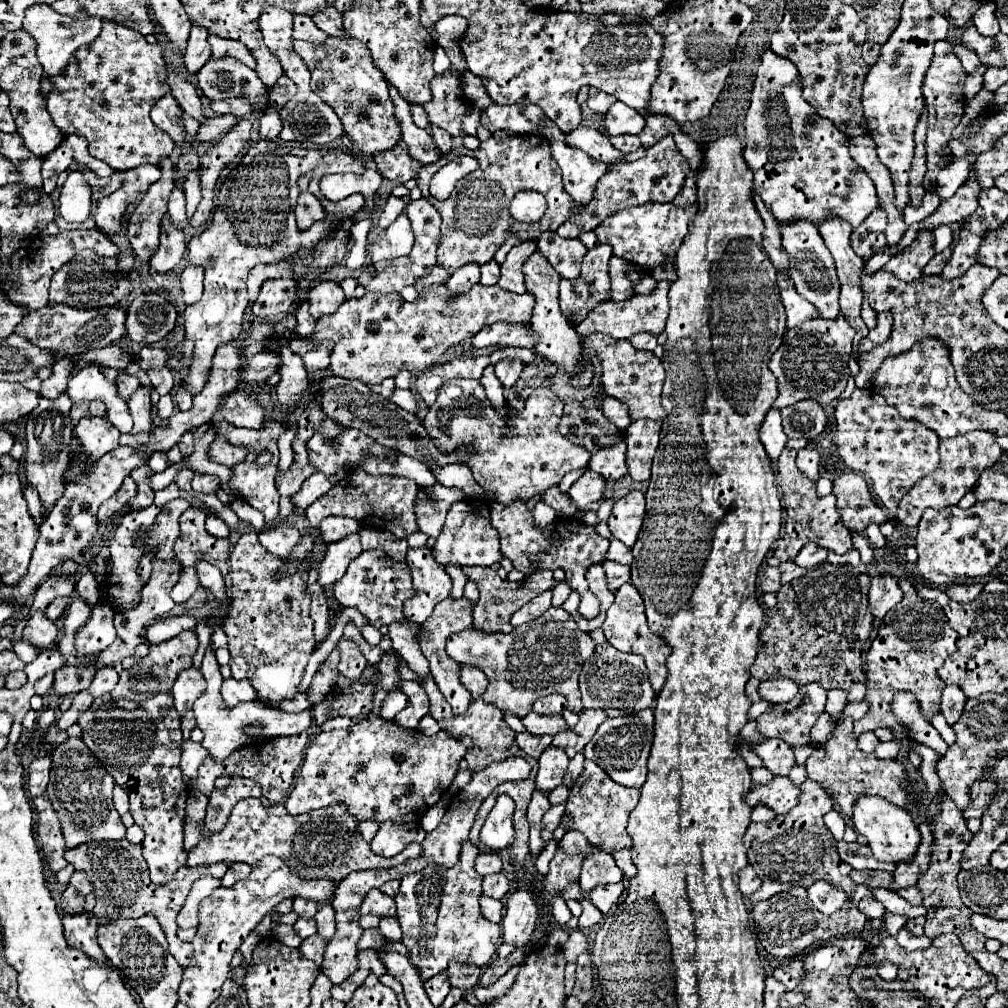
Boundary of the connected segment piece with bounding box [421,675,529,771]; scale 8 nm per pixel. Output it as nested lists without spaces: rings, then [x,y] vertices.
[[[427,675],[427,679],[423,679],[421,685],[423,685],[423,689],[425,689],[425,693],[429,695],[429,701],[431,701],[429,715],[441,725],[441,729],[445,729],[449,735],[469,735],[473,739],[473,745],[477,747],[477,751],[469,751],[467,757],[465,757],[465,761],[469,763],[471,771],[481,771],[481,769],[485,769],[489,765],[489,761],[497,761],[497,759],[507,759],[507,757],[515,757],[515,755],[519,755],[523,759],[529,757],[525,751],[521,751],[515,745],[515,741],[513,741],[515,731],[507,727],[507,723],[503,721],[503,713],[499,709],[491,707],[489,703],[483,703],[483,697],[471,701],[469,709],[463,715],[457,717],[457,715],[453,715],[449,703],[443,699],[443,695],[437,689],[437,685],[435,685],[431,675]]]

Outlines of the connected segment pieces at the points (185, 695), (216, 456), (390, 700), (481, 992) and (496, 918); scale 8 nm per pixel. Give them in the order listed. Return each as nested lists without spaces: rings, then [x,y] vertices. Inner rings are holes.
[[[189,667],[183,669],[173,685],[173,699],[175,699],[175,709],[179,715],[183,715],[185,711],[189,711],[195,703],[195,699],[203,693],[203,675],[199,669]]]
[[[215,435],[215,441],[209,445],[209,461],[221,463],[225,467],[235,467],[235,463],[241,463],[247,457],[247,449],[231,449],[227,439],[223,435]]]
[[[391,691],[391,695],[387,695],[387,699],[383,699],[381,703],[381,719],[391,721],[405,707],[407,707],[407,695],[401,691]]]
[[[519,965],[511,967],[511,969],[509,969],[503,977],[499,977],[493,985],[489,985],[489,987],[475,987],[475,997],[477,997],[477,1001],[479,1001],[479,1003],[491,1003],[493,999],[501,997],[501,995],[515,983],[517,971],[519,971]]]
[[[481,897],[481,915],[487,919],[487,921],[493,921],[493,923],[501,923],[503,919],[503,905],[501,901],[495,901],[491,897]]]

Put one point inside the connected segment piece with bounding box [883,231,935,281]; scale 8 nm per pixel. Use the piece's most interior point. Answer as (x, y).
(908, 266)

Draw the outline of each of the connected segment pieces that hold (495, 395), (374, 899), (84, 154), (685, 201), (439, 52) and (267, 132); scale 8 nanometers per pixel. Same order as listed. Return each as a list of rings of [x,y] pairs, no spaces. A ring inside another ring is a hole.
[[[493,365],[485,367],[483,371],[483,377],[481,377],[481,385],[485,387],[485,393],[489,397],[489,401],[493,403],[495,409],[503,407],[505,405],[505,397],[503,397],[503,385],[499,383],[499,379],[495,377],[495,371],[493,371]]]
[[[373,889],[361,905],[361,915],[367,915],[367,913],[379,915],[379,917],[395,917],[397,911],[395,911],[393,897],[381,893],[379,889]]]
[[[67,135],[67,137],[63,137],[61,145],[55,151],[51,151],[51,155],[45,157],[45,161],[43,161],[43,179],[51,177],[51,175],[59,175],[63,171],[69,171],[71,163],[85,165],[97,177],[109,177],[109,175],[115,173],[111,167],[107,167],[107,163],[97,161],[95,157],[89,155],[87,141],[83,137]]]
[[[689,175],[689,177],[685,179],[685,183],[683,183],[679,195],[673,199],[673,203],[679,205],[679,207],[697,203],[697,185],[695,185],[695,177],[693,177],[693,175]]]
[[[435,46],[433,68],[436,75],[441,75],[448,72],[451,67],[451,62],[445,50],[439,46]]]
[[[267,109],[261,119],[259,119],[259,135],[261,139],[277,139],[279,135],[279,129],[281,129],[281,119],[279,119],[279,113],[277,109]]]

